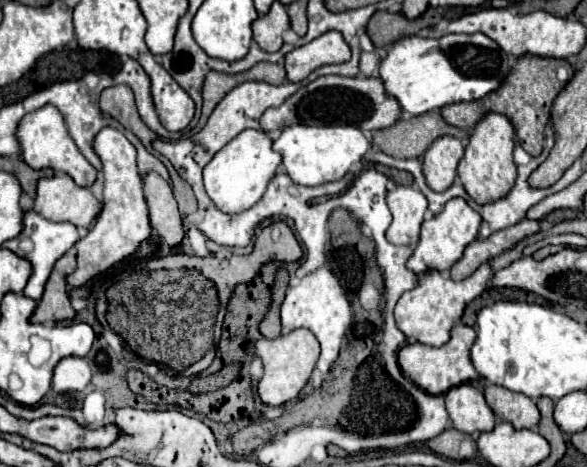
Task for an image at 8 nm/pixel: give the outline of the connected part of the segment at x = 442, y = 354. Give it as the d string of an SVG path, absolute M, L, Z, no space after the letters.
M455 324L451 328L451 340L447 344L443 344L441 348L433 348L433 346L425 346L425 344L407 344L399 350L399 366L403 370L403 374L415 382L421 390L429 392L429 394L445 394L449 388L471 382L475 378L479 378L479 374L475 372L471 358L469 358L469 350L471 344L475 342L475 330L471 326L465 324Z

